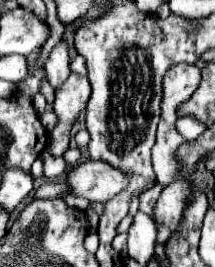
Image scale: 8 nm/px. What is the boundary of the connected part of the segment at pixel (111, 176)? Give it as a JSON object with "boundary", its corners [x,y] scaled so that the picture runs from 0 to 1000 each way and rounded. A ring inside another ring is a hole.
{"boundary":[[[419,599],[419,607],[372,607],[353,629],[335,629],[307,659],[307,689],[326,697],[326,727],[381,734],[419,757],[493,757],[586,697],[586,652],[549,652],[540,629],[474,603]]]}

